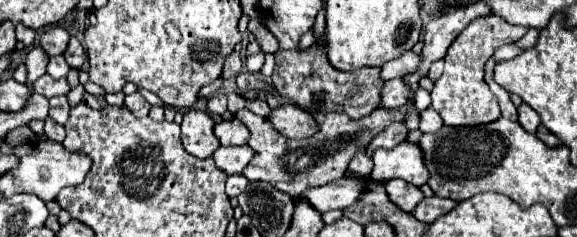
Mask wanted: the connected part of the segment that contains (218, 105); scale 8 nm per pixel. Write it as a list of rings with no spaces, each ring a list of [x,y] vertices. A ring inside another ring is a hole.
[[[216,93],[214,97],[210,97],[210,99],[208,99],[208,111],[222,115],[222,113],[226,111],[226,95]]]

